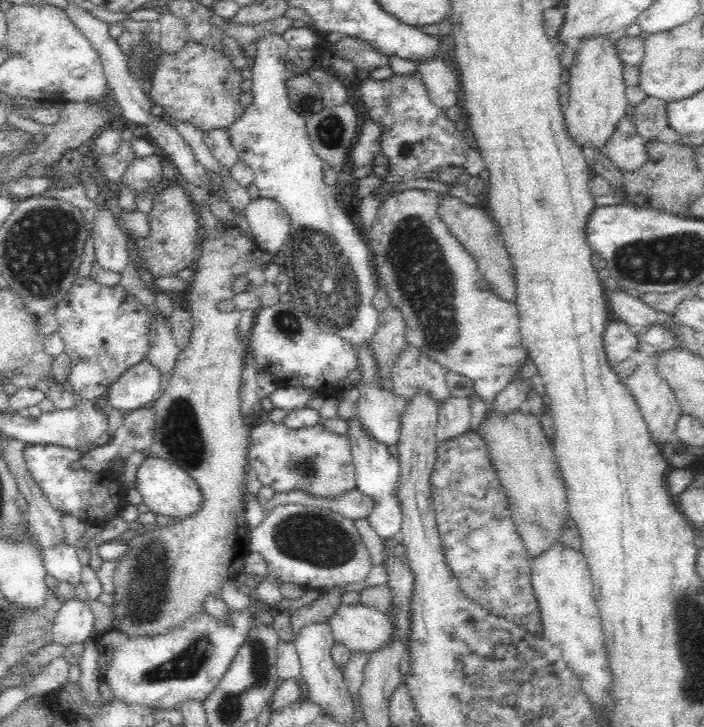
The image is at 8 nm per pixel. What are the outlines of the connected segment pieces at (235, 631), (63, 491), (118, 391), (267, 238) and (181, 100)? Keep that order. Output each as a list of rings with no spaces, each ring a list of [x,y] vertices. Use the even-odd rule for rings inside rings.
[[[253,600],[245,611],[230,611],[229,621],[218,621],[212,615],[204,613],[188,619],[181,627],[170,629],[167,633],[153,637],[128,637],[128,635],[109,629],[94,635],[94,645],[98,651],[98,676],[112,692],[112,697],[126,705],[140,705],[156,710],[178,710],[184,701],[202,701],[218,684],[218,680],[230,666],[230,662],[240,644],[246,638],[246,632],[253,626],[252,614],[271,610],[264,603]]]
[[[36,444],[24,448],[23,458],[29,473],[41,487],[42,493],[54,509],[60,513],[80,517],[80,520],[85,524],[107,523],[110,518],[117,516],[123,510],[123,507],[128,505],[127,492],[118,484],[117,476],[110,469],[98,472],[98,474],[89,472],[89,470],[80,470],[77,466],[81,454],[81,452],[62,446]]]
[[[146,358],[108,386],[104,394],[107,408],[115,408],[126,415],[130,411],[151,406],[161,395],[163,387],[160,371]]]
[[[258,196],[248,203],[244,215],[259,249],[272,254],[281,251],[290,237],[291,220],[280,204]]]
[[[192,41],[177,55],[158,55],[149,98],[163,109],[167,119],[173,123],[186,121],[203,133],[226,129],[240,119],[245,110],[239,104],[241,69],[232,67],[225,55]]]

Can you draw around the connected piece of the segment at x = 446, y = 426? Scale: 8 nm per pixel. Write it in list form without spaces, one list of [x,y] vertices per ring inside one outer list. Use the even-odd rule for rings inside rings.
[[[450,396],[438,402],[436,410],[438,418],[435,432],[439,442],[452,440],[472,430],[469,397]]]

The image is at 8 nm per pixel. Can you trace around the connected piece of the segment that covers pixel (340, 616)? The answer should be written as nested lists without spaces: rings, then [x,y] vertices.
[[[360,602],[341,603],[326,623],[330,625],[335,642],[345,644],[351,652],[374,652],[392,638],[386,614]]]

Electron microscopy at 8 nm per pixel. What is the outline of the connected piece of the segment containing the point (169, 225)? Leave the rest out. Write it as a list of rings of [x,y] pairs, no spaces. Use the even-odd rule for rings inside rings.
[[[171,185],[153,194],[151,210],[146,214],[149,234],[146,237],[133,236],[136,252],[146,269],[154,278],[176,276],[184,268],[194,269],[194,252],[198,244],[197,207],[193,206],[188,191],[179,185]]]

